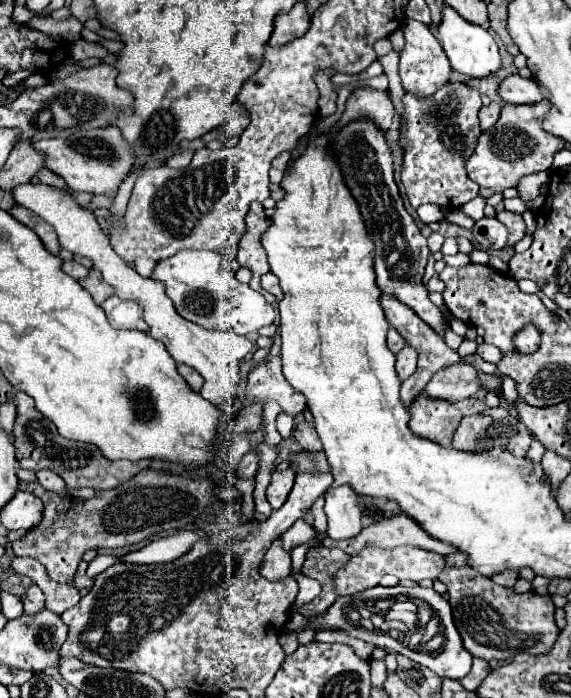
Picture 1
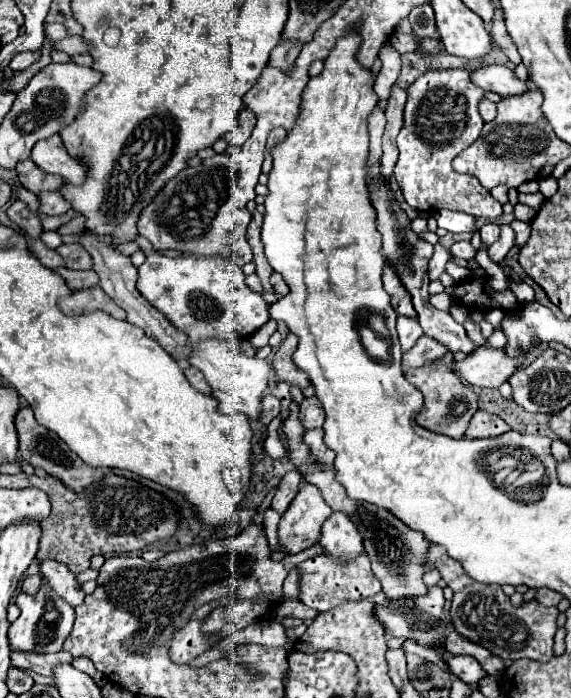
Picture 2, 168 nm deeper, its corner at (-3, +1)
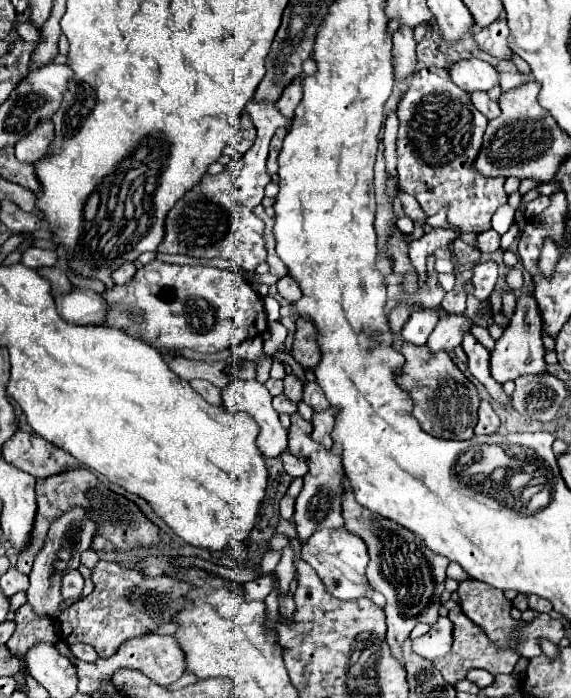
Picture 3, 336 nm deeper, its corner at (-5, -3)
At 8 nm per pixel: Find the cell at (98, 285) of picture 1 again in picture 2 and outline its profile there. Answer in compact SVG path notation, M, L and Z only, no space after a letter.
M57 268L55 270L57 274L61 274L67 282L67 286L77 292L77 290L87 290L87 288L93 288L97 286L97 274L93 274L93 270L69 270L69 268Z

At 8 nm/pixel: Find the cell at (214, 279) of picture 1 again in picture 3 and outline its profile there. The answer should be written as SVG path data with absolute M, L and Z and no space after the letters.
M153 260L123 286L105 290L103 298L109 306L103 326L119 328L147 342L169 360L183 356L181 350L185 348L215 354L267 332L263 298L239 274L213 266L179 266Z

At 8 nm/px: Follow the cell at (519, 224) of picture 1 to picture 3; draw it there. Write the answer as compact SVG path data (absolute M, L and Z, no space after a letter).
M481 262L473 268L473 296L479 300L487 300L493 292L497 282L497 264L495 262Z

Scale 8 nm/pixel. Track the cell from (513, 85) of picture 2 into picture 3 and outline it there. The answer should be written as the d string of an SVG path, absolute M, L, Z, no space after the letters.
M477 58L459 60L459 62L451 64L447 72L451 74L451 80L465 92L489 90L493 86L499 86L497 70L489 62L483 62Z

